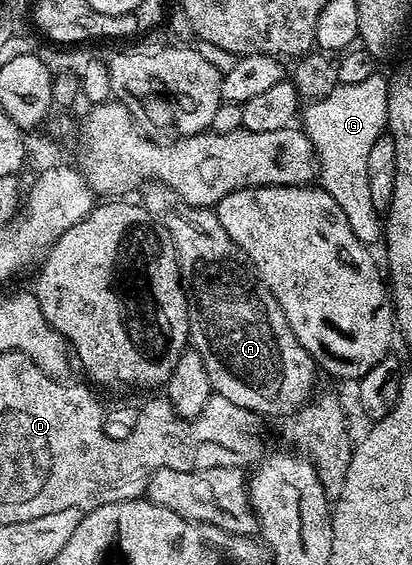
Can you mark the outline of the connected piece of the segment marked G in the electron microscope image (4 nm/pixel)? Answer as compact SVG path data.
M377 71L363 83L339 84L334 91L330 91L330 95L309 100L307 102L308 110L306 110L306 105L302 113L304 134L310 139L312 148L316 151L319 184L336 200L338 207L342 207L346 220L350 222L350 231L354 231L354 235L358 235L360 242L369 247L375 246L375 241L377 244L381 240L382 215L374 207L374 199L370 199L370 179L366 176L366 163L369 162L370 149L386 133L388 83L389 78L383 77L383 72Z

